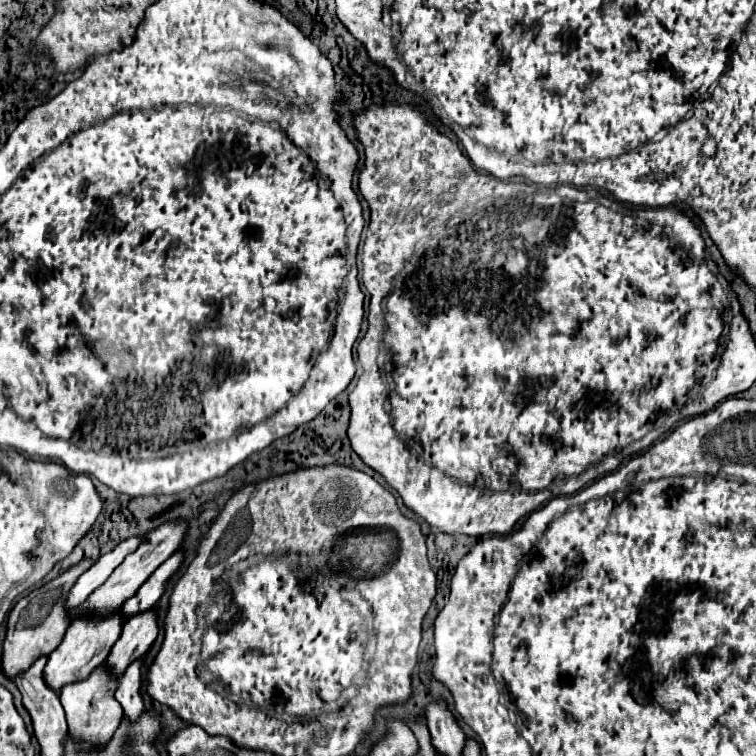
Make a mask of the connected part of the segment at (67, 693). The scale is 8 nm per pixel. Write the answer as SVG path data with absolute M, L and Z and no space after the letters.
M103 662L99 664L85 680L65 684L59 692L61 706L67 714L69 730L75 738L89 738L95 746L101 746L101 742L107 742L113 736L113 730L119 726L123 708L115 700L115 692L119 686L119 678L111 672L111 668Z

